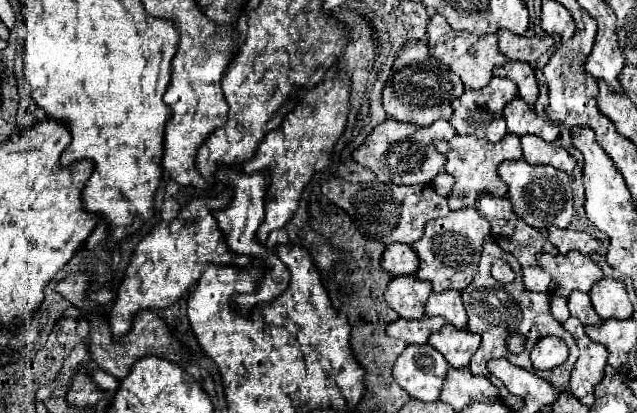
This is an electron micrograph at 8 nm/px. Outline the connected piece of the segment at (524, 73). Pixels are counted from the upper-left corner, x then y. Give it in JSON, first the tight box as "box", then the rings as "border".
{"box":[493,61,539,105],"border":[[[509,61],[503,67],[495,67],[493,75],[515,81],[517,87],[519,87],[519,97],[527,105],[535,105],[539,89],[537,89],[535,71],[533,71],[533,67],[529,63],[525,63],[525,61]]]}

